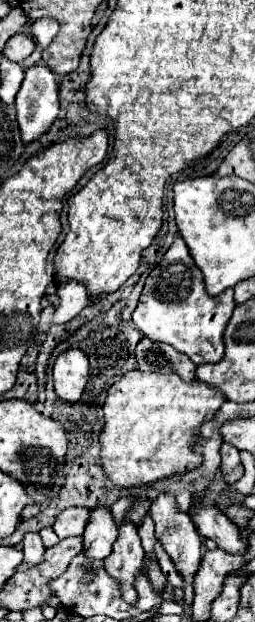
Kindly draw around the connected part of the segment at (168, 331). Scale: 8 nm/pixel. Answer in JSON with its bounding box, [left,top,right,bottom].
[133,236,235,364]

